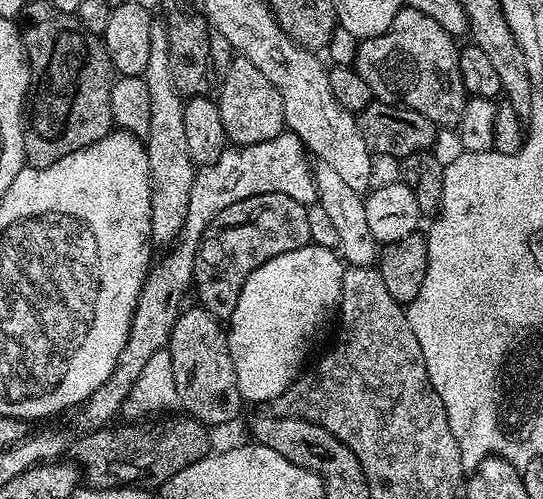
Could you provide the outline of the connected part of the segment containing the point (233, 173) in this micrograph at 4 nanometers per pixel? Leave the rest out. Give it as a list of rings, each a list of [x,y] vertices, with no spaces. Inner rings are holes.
[[[285,130],[266,142],[225,147],[224,153],[213,164],[201,167],[195,173],[184,228],[180,231],[179,239],[171,250],[163,253],[165,256],[160,261],[157,259],[149,267],[144,289],[140,291],[140,300],[132,315],[126,346],[110,378],[106,378],[106,382],[102,382],[102,386],[98,386],[98,390],[94,390],[94,394],[90,394],[90,398],[82,405],[84,416],[92,426],[108,426],[115,421],[112,419],[119,414],[120,407],[129,403],[132,389],[138,382],[138,374],[142,374],[146,362],[150,362],[150,357],[158,354],[158,350],[168,347],[178,315],[177,309],[181,307],[180,299],[193,287],[196,247],[209,222],[222,214],[226,206],[234,206],[234,202],[242,202],[246,198],[267,192],[286,194],[294,198],[294,202],[305,206],[317,203],[314,168],[311,163],[308,165],[308,160],[310,161],[310,156],[303,141],[293,132]]]

